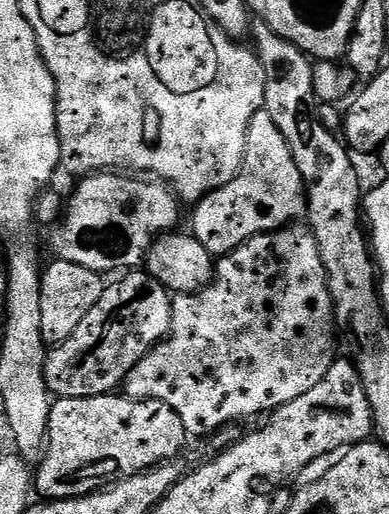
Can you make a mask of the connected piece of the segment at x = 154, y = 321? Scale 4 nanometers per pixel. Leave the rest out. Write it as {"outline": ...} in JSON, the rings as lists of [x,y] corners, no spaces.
{"outline":[[[130,272],[122,277],[126,276],[119,282],[111,281],[100,300],[92,304],[92,312],[80,320],[76,332],[47,353],[44,380],[55,399],[115,393],[125,383],[128,372],[170,333],[171,291],[165,290],[151,274]]]}

